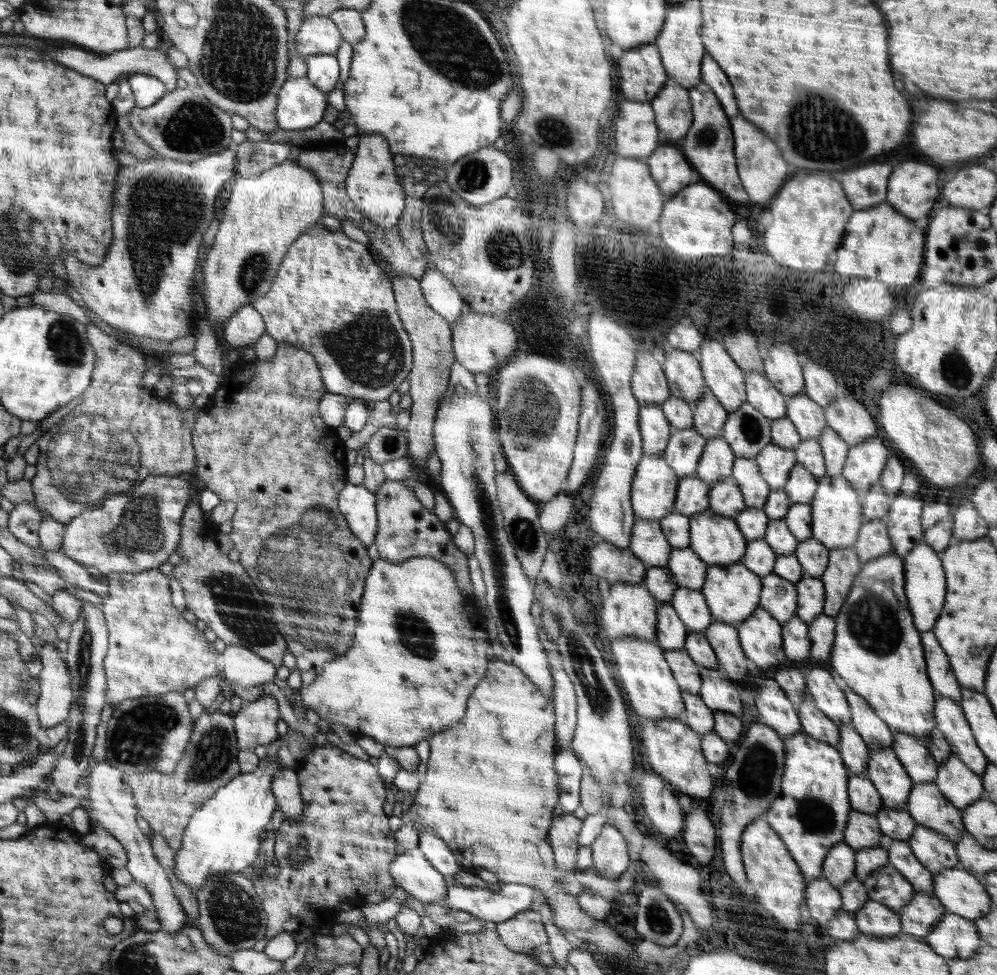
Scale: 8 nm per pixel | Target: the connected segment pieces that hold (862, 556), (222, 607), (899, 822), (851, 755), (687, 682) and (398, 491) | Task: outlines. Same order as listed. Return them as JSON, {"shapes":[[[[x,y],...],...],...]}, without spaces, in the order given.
{"shapes":[[[[884,519],[865,521],[860,527],[855,546],[857,557],[864,565],[870,560],[893,552]]],[[[191,491],[191,501],[182,515],[181,539],[177,546],[179,553],[184,552],[184,561],[174,566],[173,572],[173,576],[182,583],[186,608],[190,608],[198,620],[203,620],[208,628],[212,628],[217,638],[226,645],[237,644],[248,648],[279,669],[287,652],[286,638],[273,623],[269,605],[244,567],[239,561],[231,561],[220,553],[216,539],[218,530],[210,519],[204,519],[199,504],[199,492]]],[[[906,805],[903,808],[882,807],[876,814],[880,830],[891,840],[908,840],[917,823],[910,816]]],[[[840,725],[840,751],[843,763],[851,774],[865,774],[870,752],[862,737],[851,726]]],[[[685,649],[666,651],[665,662],[681,690],[688,691],[695,696],[700,696],[700,670]]],[[[386,480],[375,492],[375,497],[376,510],[378,510],[376,512],[376,515],[378,515],[378,528],[373,544],[378,549],[380,559],[400,563],[414,557],[427,556],[435,558],[436,560],[442,561],[453,572],[454,578],[461,588],[461,593],[467,598],[472,598],[473,584],[469,575],[470,571],[468,570],[468,556],[456,546],[456,543],[453,541],[453,536],[448,532],[445,523],[438,520],[433,512],[425,509],[422,503],[418,501],[412,488],[404,485],[403,481]]]]}

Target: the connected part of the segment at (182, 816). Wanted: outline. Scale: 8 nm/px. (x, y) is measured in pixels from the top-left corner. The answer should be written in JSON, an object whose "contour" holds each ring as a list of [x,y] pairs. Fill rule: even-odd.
{"contour":[[[205,711],[193,722],[189,744],[170,776],[155,771],[131,774],[134,796],[138,796],[138,809],[153,834],[161,834],[175,851],[180,849],[183,832],[192,813],[241,773],[237,761],[239,749],[233,714]]]}

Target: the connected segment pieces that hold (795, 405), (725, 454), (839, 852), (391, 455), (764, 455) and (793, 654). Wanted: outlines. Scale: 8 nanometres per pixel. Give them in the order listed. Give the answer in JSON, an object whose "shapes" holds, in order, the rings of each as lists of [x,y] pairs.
{"shapes":[[[[805,393],[786,398],[786,408],[802,440],[817,439],[827,427],[824,409]]],[[[721,435],[707,440],[695,474],[708,484],[716,484],[719,480],[733,473],[735,454]]],[[[846,842],[832,847],[823,862],[823,877],[834,887],[842,888],[855,878],[856,850]]],[[[398,426],[381,427],[368,442],[369,458],[384,464],[407,456],[407,431]]],[[[770,442],[760,451],[755,461],[762,478],[770,485],[771,490],[776,490],[785,486],[796,459],[795,451]]],[[[795,614],[786,624],[782,624],[782,636],[785,658],[806,661],[810,657],[809,625],[798,615]]]]}

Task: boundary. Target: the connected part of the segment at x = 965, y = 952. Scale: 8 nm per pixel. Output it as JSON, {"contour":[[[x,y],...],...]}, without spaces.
{"contour":[[[952,913],[943,916],[928,933],[928,944],[946,958],[972,958],[980,946],[977,928],[966,918]]]}

